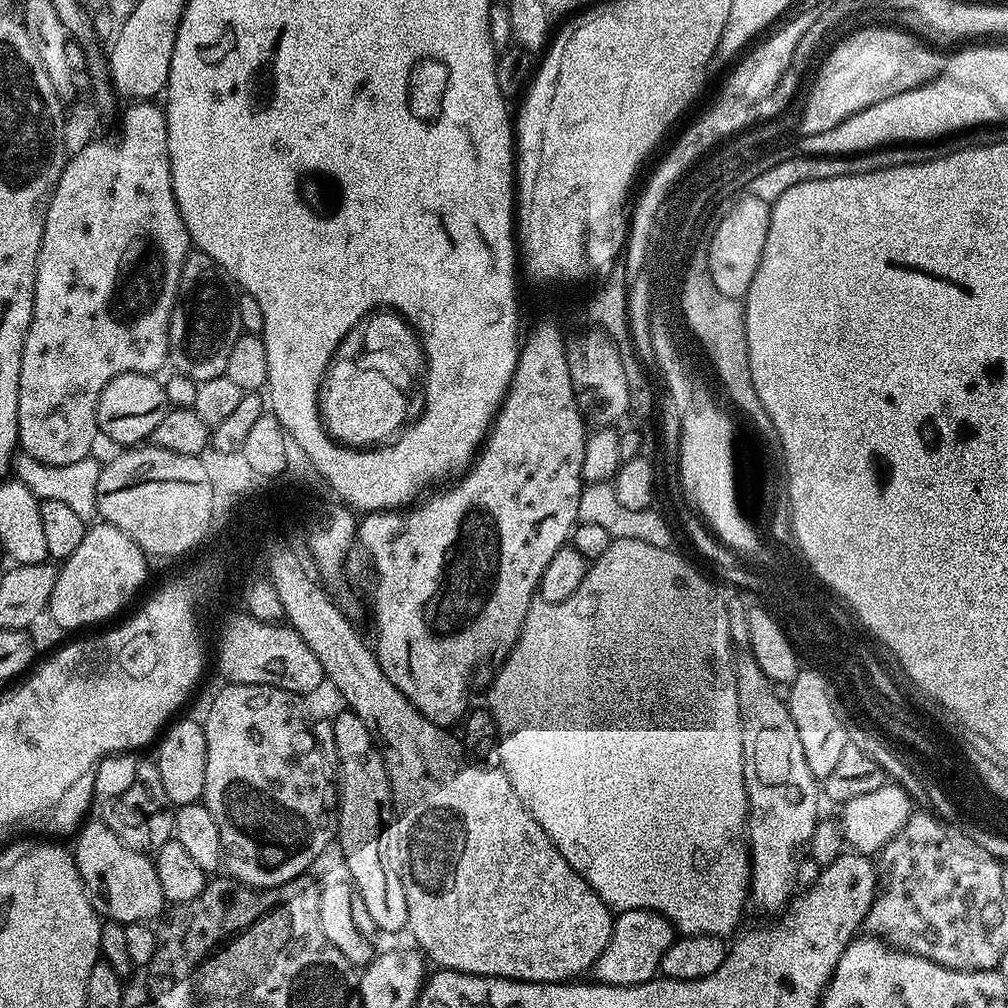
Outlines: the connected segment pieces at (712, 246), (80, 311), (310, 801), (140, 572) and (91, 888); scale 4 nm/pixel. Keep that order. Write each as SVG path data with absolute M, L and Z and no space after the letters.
M748 192L737 197L713 227L714 232L705 249L706 268L710 270L714 285L724 295L742 300L749 292L761 262L762 250L765 249L771 213L769 201Z
M132 102L127 105L128 109L124 112L124 117L120 120L120 133L113 140L100 140L94 138L78 154L68 156L62 174L58 178L52 195L48 197L48 202L44 210L44 229L42 230L42 246L38 250L38 270L36 271L36 281L34 282L34 314L30 322L30 330L26 334L26 342L22 346L22 370L18 378L18 448L21 453L30 458L34 458L43 464L53 464L54 466L66 466L70 462L89 459L92 447L98 439L98 429L96 424L96 407L98 406L99 395L103 388L116 375L123 372L144 372L156 374L159 368L166 364L168 355L168 323L172 317L172 307L176 305L176 291L180 288L180 275L182 266L186 262L190 251L190 241L188 231L182 222L182 214L178 210L178 202L174 198L174 186L172 185L172 175L170 174L170 154L168 153L168 139L166 138L166 118L164 117L163 107L156 102Z
M229 684L212 700L208 708L208 717L203 717L202 723L206 734L206 786L202 802L214 814L214 822L218 822L218 834L222 834L222 850L227 875L231 879L239 880L242 884L249 884L252 888L277 888L291 880L303 877L304 872L324 851L328 843L333 843L334 833L338 828L338 765L336 763L336 747L332 725L327 719L315 720L308 713L308 700L297 696L294 692L287 692L274 686L261 684Z
M103 522L93 523L85 531L78 550L74 550L74 554L70 554L70 558L66 558L59 565L47 615L52 616L53 622L60 628L84 628L87 624L100 624L111 616L119 617L119 612L135 598L136 591L147 582L148 563L150 560L145 552L126 534L122 534L118 526Z
M103 819L90 820L79 829L81 832L74 855L78 874L96 915L105 921L116 920L123 925L155 921L165 911L166 901L162 886L158 886L153 857L126 846L126 842L122 842L122 838L118 838Z

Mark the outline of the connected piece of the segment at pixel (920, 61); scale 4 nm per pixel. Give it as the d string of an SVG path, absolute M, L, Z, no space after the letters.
M895 26L859 28L846 38L844 47L831 59L826 59L820 80L814 82L811 100L804 100L804 113L798 116L798 127L803 135L820 134L834 130L846 118L894 98L906 90L929 84L943 69L945 57L917 35Z

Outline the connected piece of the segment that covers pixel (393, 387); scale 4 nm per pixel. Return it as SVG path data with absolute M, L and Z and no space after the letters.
M366 352L362 356L334 353L320 382L320 419L333 440L354 448L380 446L391 441L424 410L424 396L410 394L408 378L400 362L388 354Z

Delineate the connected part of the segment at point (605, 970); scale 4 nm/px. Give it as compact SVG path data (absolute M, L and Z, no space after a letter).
M626 910L619 913L612 922L612 937L606 942L606 950L591 966L590 976L597 984L609 984L615 988L625 988L635 984L645 984L660 972L662 954L678 939L672 921L662 914L650 910Z

